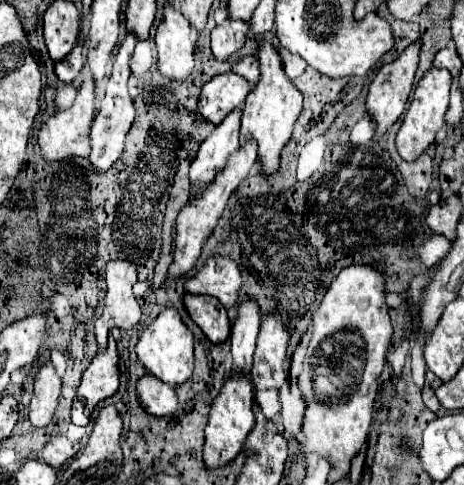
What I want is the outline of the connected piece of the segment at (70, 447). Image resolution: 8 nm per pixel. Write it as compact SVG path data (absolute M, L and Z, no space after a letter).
M54 435L54 437L50 437L50 441L46 443L46 447L42 449L40 457L42 457L48 465L52 465L54 469L60 469L64 461L72 459L72 457L78 453L78 449L80 449L80 445L78 445L76 441L70 441L70 439L64 437L64 435Z

